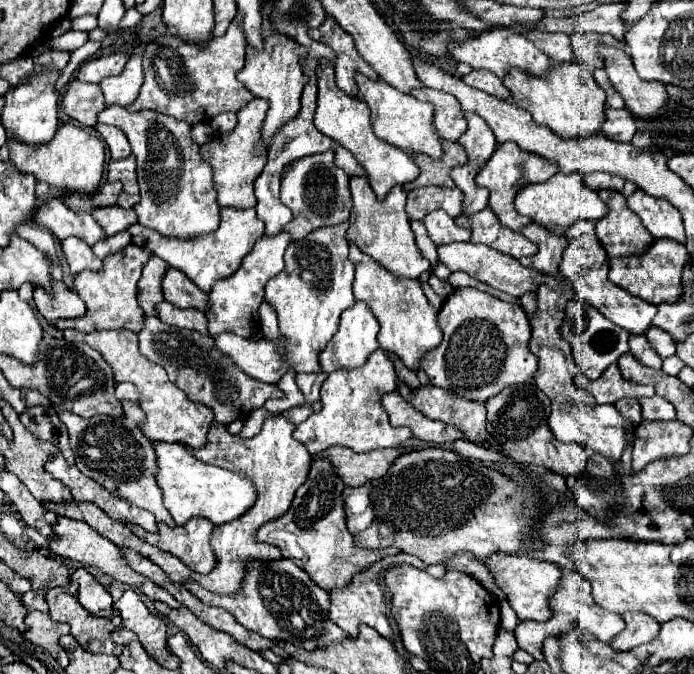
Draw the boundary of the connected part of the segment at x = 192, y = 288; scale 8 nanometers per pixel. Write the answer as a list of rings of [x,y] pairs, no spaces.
[[[169,268],[169,272],[165,274],[163,294],[165,294],[165,300],[177,308],[183,308],[183,310],[195,308],[201,312],[209,310],[209,296],[201,292],[183,272],[177,272],[173,268]]]

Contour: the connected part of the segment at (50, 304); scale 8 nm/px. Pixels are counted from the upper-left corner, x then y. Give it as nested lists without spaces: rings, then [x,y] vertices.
[[[53,282],[55,290],[53,296],[49,296],[43,288],[35,290],[35,306],[39,314],[49,322],[55,324],[57,320],[69,320],[69,318],[81,318],[85,316],[85,302],[71,290],[65,288],[63,282]]]

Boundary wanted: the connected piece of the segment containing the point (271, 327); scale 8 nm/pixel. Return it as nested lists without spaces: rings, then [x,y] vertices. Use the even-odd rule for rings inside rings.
[[[263,302],[261,306],[261,334],[265,340],[271,340],[271,342],[277,342],[279,340],[279,326],[277,326],[277,314],[273,312],[273,308],[269,308],[269,304]]]

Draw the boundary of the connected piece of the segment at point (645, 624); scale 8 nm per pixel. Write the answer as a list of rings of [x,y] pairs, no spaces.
[[[629,614],[629,616],[623,616],[623,618],[627,622],[627,628],[611,640],[613,650],[621,650],[621,652],[631,650],[635,646],[651,642],[659,634],[661,626],[655,620],[649,620],[649,616]]]

